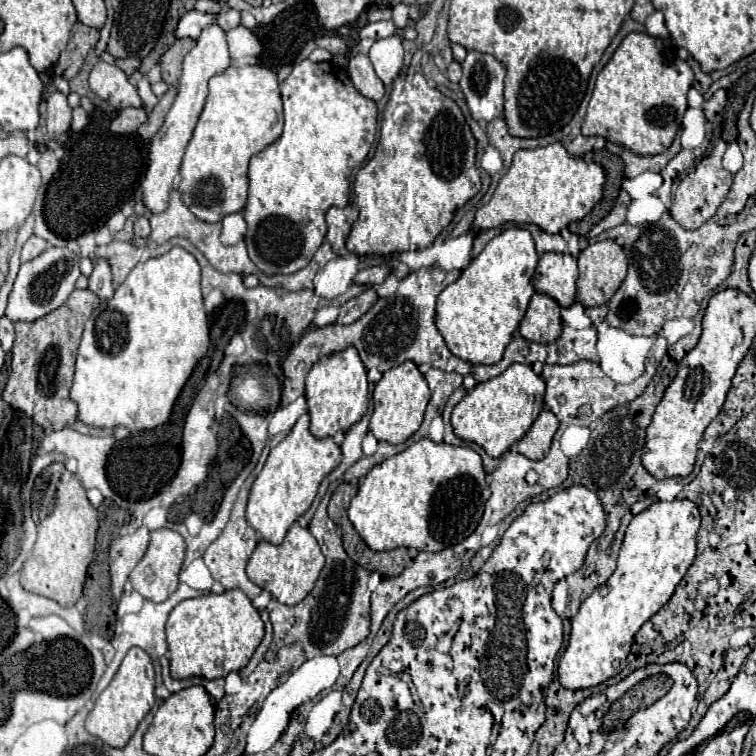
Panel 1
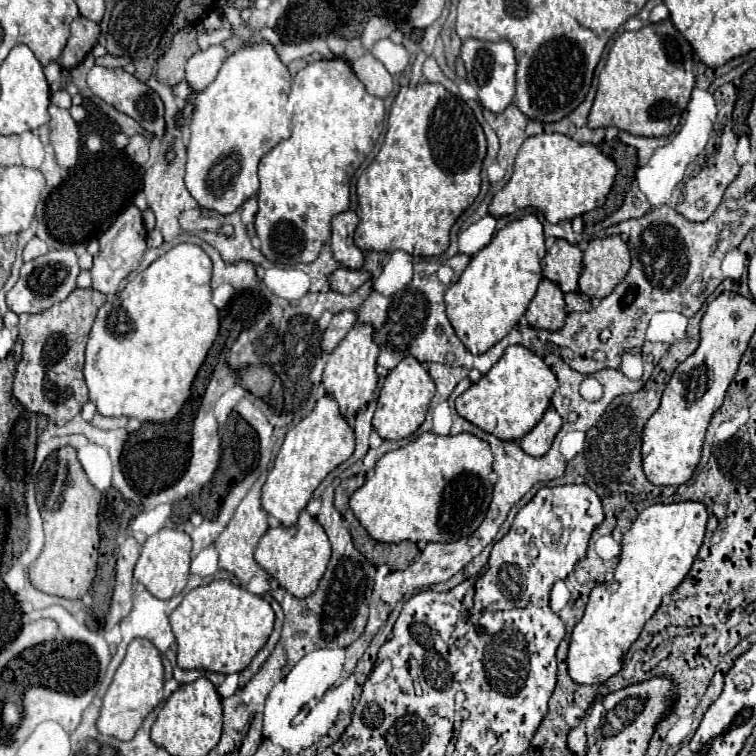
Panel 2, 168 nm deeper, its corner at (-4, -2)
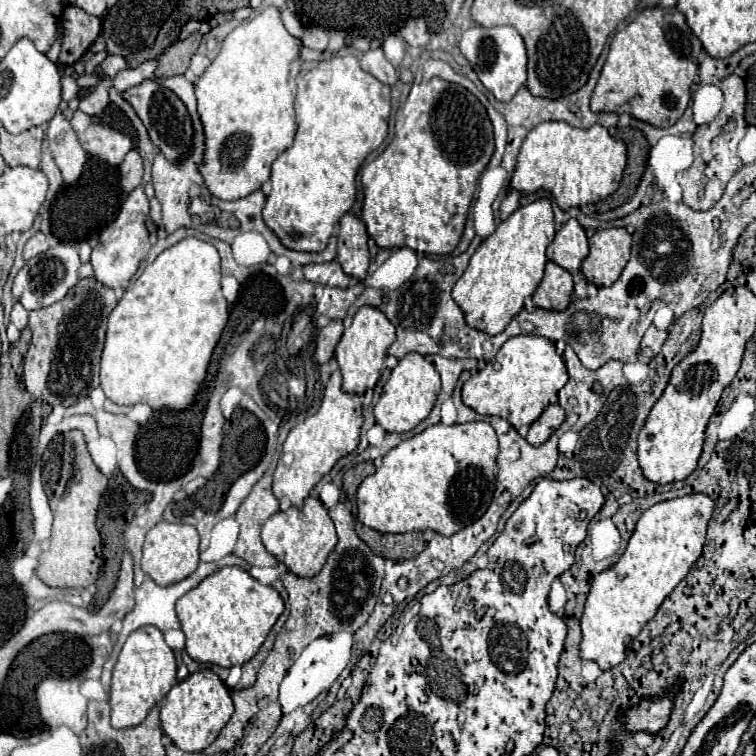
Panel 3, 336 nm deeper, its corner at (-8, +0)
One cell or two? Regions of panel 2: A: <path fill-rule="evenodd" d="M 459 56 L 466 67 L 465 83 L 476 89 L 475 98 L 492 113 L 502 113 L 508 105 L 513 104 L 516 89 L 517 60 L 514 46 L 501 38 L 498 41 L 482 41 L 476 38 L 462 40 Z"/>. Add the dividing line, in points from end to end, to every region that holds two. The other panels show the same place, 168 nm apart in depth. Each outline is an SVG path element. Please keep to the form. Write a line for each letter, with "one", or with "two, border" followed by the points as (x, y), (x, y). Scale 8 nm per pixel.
A: one

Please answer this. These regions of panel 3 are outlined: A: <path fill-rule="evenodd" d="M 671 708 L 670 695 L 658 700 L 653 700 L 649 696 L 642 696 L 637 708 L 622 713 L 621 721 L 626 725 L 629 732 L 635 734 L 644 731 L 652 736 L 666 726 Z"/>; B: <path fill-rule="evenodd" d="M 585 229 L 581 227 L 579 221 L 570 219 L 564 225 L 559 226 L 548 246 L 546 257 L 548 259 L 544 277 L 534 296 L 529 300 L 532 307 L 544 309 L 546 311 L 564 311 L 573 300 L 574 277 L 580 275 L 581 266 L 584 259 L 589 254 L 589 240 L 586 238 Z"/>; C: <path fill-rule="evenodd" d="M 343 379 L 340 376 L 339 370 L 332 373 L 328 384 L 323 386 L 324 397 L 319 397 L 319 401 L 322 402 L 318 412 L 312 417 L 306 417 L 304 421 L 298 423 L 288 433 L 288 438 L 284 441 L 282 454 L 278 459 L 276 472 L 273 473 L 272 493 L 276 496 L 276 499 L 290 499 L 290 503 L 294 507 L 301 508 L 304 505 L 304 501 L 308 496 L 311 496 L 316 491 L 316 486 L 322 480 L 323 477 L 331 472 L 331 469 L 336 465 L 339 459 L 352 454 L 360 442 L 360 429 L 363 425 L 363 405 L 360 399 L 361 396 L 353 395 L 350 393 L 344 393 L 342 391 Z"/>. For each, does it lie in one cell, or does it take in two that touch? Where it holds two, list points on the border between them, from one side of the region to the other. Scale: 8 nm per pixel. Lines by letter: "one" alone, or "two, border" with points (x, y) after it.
A: one
B: two, border (548, 261), (555, 262), (574, 276)
C: one

